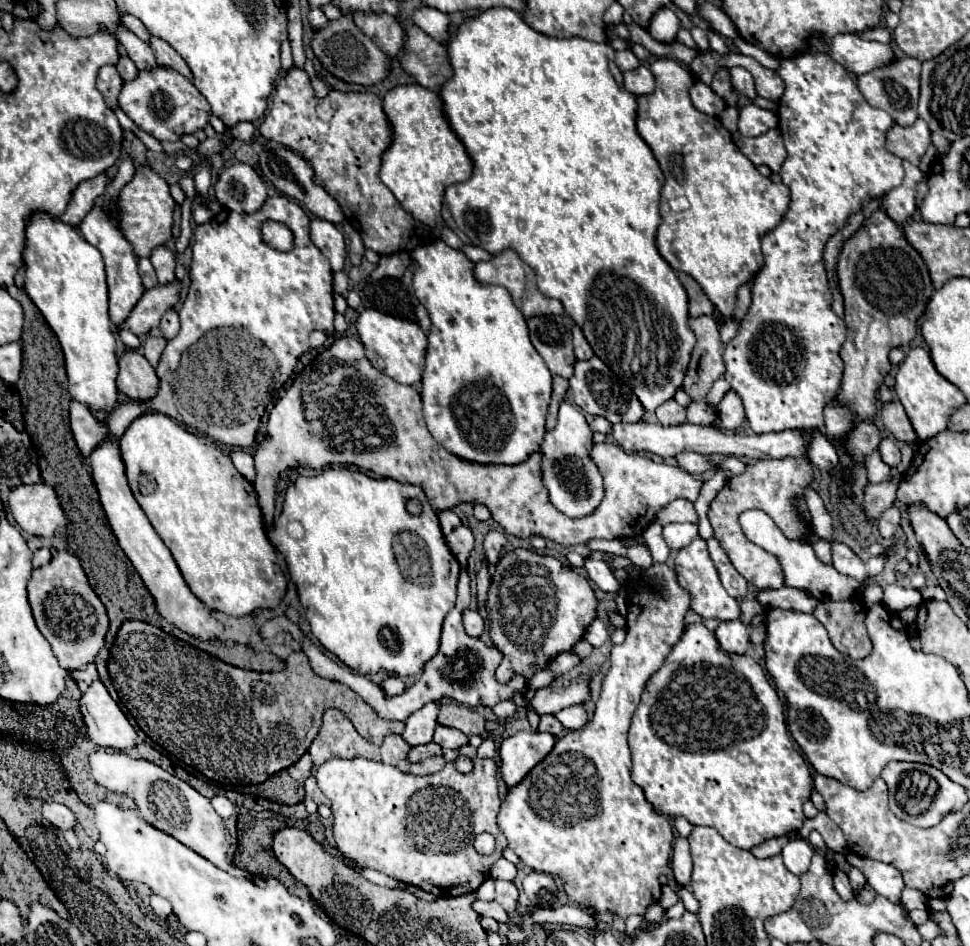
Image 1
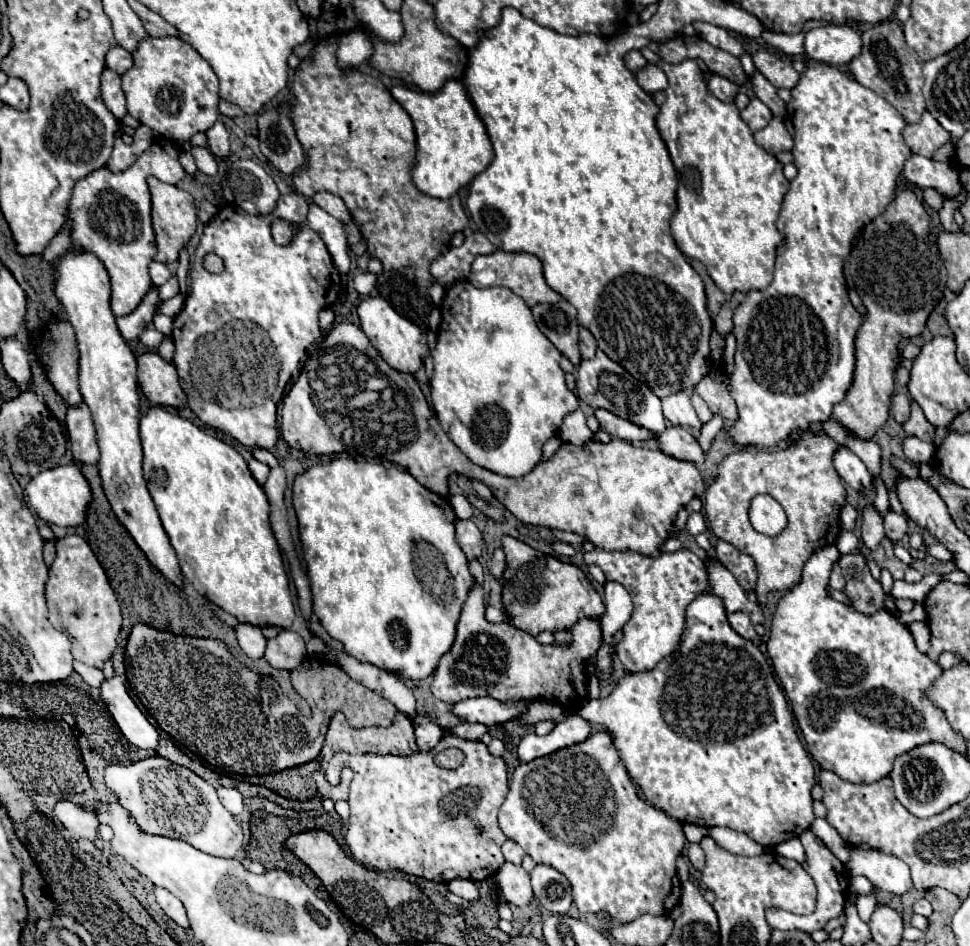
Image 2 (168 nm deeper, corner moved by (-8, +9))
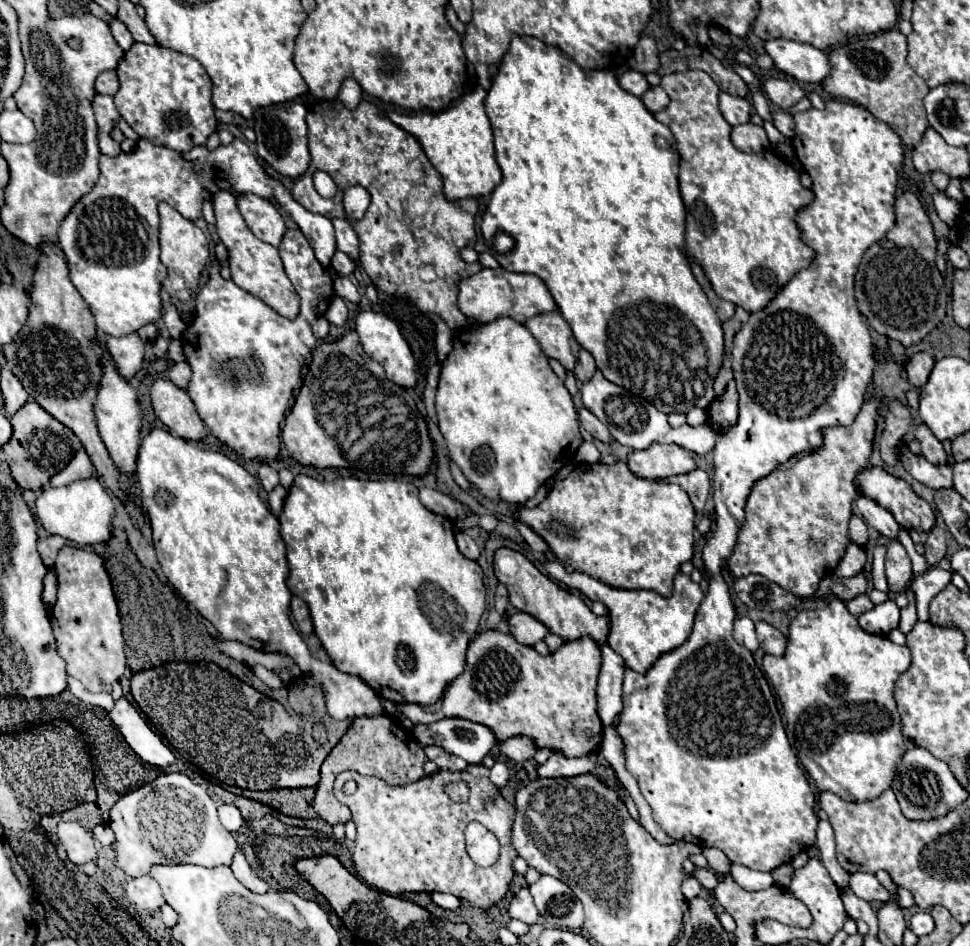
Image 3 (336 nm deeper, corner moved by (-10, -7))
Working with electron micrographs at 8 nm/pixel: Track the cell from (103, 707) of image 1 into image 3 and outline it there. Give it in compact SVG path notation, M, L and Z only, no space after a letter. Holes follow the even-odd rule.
M119 698L115 702L115 708L109 712L109 716L141 760L157 768L167 768L173 764L173 752L161 742L161 738L147 726L147 722L125 698Z

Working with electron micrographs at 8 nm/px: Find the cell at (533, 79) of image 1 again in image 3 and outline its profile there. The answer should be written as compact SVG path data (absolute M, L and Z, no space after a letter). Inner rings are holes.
M515 36L511 40L509 50L499 62L497 74L491 80L491 86L485 96L485 112L491 120L493 136L495 136L495 158L497 164L503 172L501 184L491 192L487 210L481 218L481 234L489 246L489 252L493 258L511 272L527 272L539 276L545 286L549 288L551 296L555 298L561 316L569 322L577 342L589 350L603 372L607 380L613 384L619 384L627 388L629 392L651 398L653 406L661 410L663 414L671 412L681 412L687 414L693 406L707 408L713 400L713 378L717 376L723 360L723 330L721 324L715 316L715 310L711 308L705 292L701 290L699 282L693 278L691 268L689 268L689 258L685 254L685 206L679 194L679 184L677 184L677 162L679 156L675 152L673 156L673 136L671 130L657 122L655 116L643 106L641 98L635 94L623 90L619 86L619 72L625 72L627 68L603 68L603 70L583 70L575 60L571 60L565 52L561 52L557 46L549 46L541 42L539 38L533 36ZM505 232L507 236L513 238L515 246L509 252L497 252L493 246L495 234ZM681 378L699 378L699 388L695 382L681 382Z

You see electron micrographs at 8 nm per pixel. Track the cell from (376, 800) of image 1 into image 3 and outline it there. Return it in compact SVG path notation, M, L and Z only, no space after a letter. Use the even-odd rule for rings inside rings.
M469 764L463 772L439 770L405 786L389 786L381 778L347 770L335 780L335 798L353 814L357 826L353 864L357 874L371 888L393 896L403 892L449 892L477 908L493 906L509 890L509 882L515 876L511 864L517 858L509 840L515 806L501 796L495 784L491 784L487 766ZM463 776L471 790L469 798L467 802L453 802L443 786ZM347 780L357 782L357 792L351 796L345 796L341 790ZM473 820L491 830L501 844L501 856L497 864L489 868L477 866L465 850L465 826Z

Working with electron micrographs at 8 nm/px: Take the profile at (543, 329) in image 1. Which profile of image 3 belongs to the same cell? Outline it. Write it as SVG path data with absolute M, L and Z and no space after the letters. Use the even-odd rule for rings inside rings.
M559 312L539 314L531 318L525 326L537 338L537 342L541 344L543 352L549 358L555 358L557 362L561 362L569 372L575 368L581 346Z

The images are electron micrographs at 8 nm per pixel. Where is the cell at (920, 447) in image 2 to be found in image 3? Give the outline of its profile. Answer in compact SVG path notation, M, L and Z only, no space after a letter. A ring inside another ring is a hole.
M907 448L901 450L901 462L905 466L905 470L919 480L921 484L929 486L929 488L951 488L953 486L953 478L951 478L951 466L935 466L931 462L927 462L923 456L917 456L913 452L909 452Z

